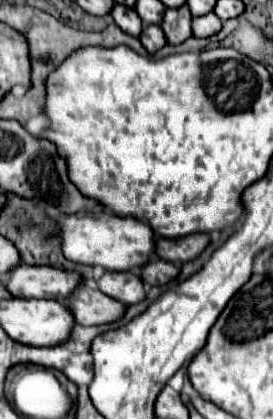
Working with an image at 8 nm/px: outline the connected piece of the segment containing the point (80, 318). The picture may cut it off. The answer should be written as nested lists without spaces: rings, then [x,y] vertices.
[[[78,287],[68,301],[78,325],[108,325],[124,317],[126,307],[102,291]]]

